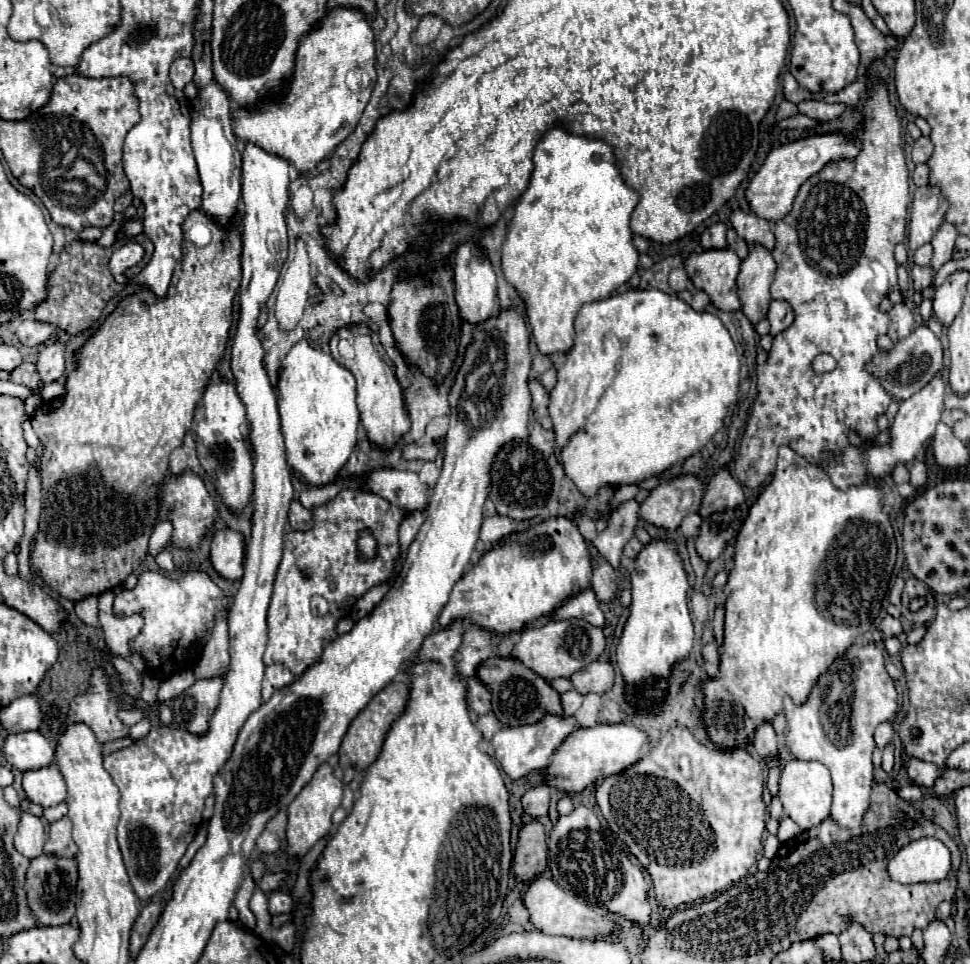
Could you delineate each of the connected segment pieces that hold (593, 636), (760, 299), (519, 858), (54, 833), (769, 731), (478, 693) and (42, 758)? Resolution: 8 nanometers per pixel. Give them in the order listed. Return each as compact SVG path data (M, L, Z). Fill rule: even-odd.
M547 621L543 625L535 625L521 631L521 637L511 651L511 657L519 657L523 665L535 669L535 673L551 681L557 677L571 677L575 671L595 661L603 653L603 649L605 649L605 635L599 627L593 627L585 621Z
M759 245L753 247L749 251L749 257L741 263L741 273L737 277L737 293L743 305L741 311L751 321L751 325L757 325L767 317L771 303L769 287L773 283L773 275L775 259L771 257L771 251Z
M529 821L519 831L519 843L515 851L515 875L517 881L531 881L547 867L547 843L545 829L539 821Z
M63 817L55 823L51 823L43 853L55 853L55 857L75 857L77 855L77 845L71 837L69 817Z
M763 723L757 733L755 733L755 741L753 741L753 747L755 751L767 761L771 757L777 757L777 735L771 727L771 723Z
M477 677L467 679L467 703L469 709L477 715L485 715L491 711L491 693Z
M39 731L9 735L5 739L3 753L7 763L19 771L43 769L51 765L55 757L51 743Z

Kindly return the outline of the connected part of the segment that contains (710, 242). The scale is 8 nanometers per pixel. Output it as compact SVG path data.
M715 223L709 229L705 229L703 235L701 235L703 249L725 249L727 247L725 231L727 231L725 223Z

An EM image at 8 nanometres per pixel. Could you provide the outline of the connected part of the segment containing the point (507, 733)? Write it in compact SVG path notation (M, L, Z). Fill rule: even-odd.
M545 715L539 723L535 725L521 725L521 727L503 727L499 729L493 739L491 745L495 749L495 759L499 761L499 765L503 767L503 771L511 777L511 779L521 779L531 771L539 771L545 769L549 765L549 757L551 753L561 745L561 741L573 733L577 729L575 721L571 717L557 717L557 715Z

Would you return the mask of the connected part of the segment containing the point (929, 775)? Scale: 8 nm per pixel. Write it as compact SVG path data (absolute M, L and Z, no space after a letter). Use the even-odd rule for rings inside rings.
M909 759L907 761L907 773L909 773L909 779L921 787L933 787L937 775L939 775L939 769L933 765L933 763L923 763L923 761L917 761L917 759Z

